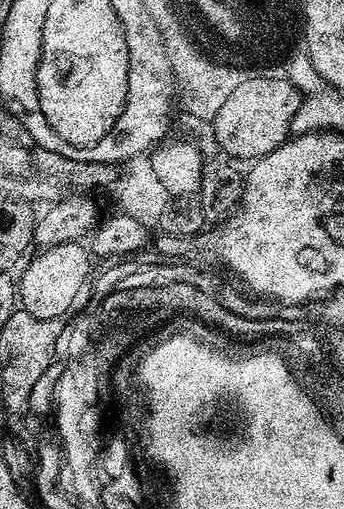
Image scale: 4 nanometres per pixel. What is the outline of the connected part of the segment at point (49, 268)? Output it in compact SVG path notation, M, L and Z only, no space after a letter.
M71 243L41 248L36 253L37 257L23 266L24 274L19 274L18 277L18 301L26 312L38 319L65 316L64 312L79 299L84 284L88 285L90 281L90 278L88 279L90 253L82 246L80 243Z

